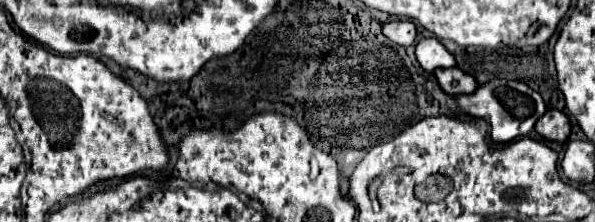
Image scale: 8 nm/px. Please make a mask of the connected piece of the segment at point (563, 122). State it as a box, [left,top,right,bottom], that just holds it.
[535,109,571,141]

